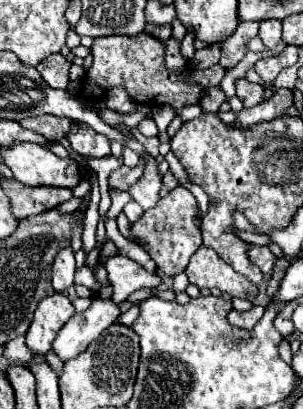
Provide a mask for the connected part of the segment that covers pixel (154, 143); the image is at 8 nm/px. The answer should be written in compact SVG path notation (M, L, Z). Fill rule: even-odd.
M134 127L133 129L131 129L131 132L133 133L134 137L141 143L143 144L145 150L153 157L156 157L159 155L159 140L158 140L158 136L156 137L152 137L152 138L147 138L145 136L143 136L142 134L140 134L140 132L138 131L138 129L135 129L136 127Z

